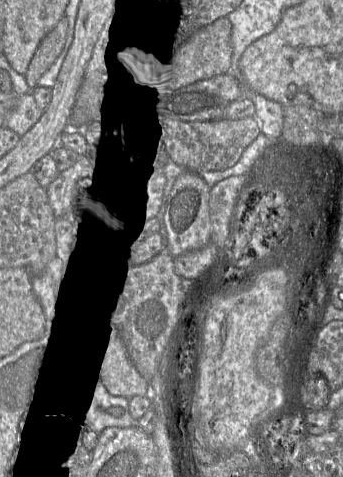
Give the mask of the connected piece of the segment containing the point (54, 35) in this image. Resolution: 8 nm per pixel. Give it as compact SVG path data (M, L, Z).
M64 16L40 42L27 72L24 74L31 89L37 86L37 81L52 66L62 52L67 38L68 19Z

